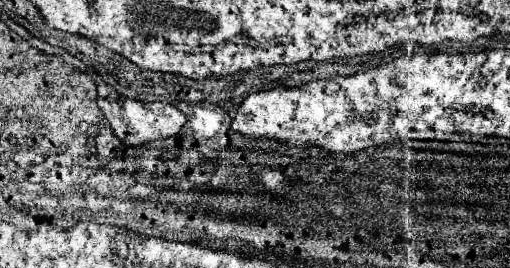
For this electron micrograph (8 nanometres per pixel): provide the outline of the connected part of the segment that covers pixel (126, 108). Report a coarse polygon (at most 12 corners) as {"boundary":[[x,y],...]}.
{"boundary":[[99,79],[97,107],[129,147],[175,137],[187,117],[165,101],[115,101]]}

